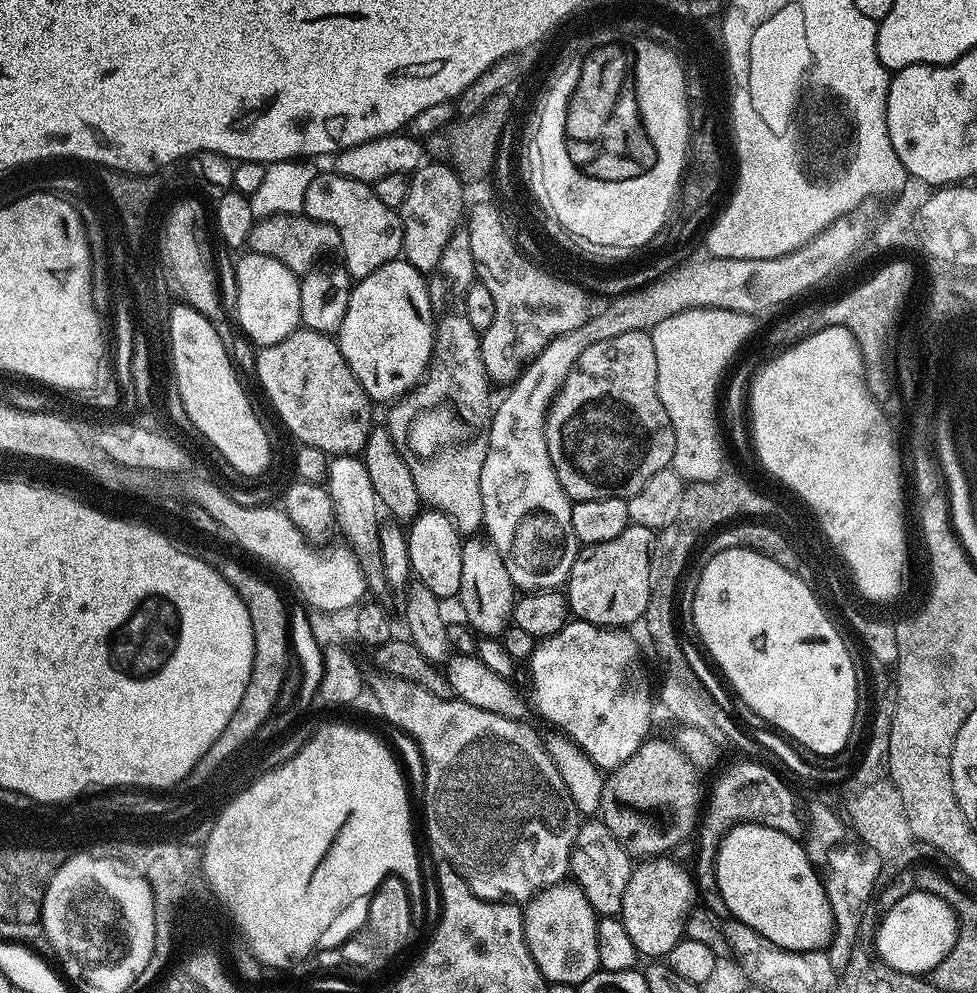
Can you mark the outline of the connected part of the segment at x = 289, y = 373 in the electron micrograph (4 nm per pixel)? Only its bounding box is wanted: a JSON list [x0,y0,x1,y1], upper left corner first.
[255,327,374,458]

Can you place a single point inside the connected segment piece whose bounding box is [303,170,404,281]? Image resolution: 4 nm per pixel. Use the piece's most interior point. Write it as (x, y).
(370, 233)

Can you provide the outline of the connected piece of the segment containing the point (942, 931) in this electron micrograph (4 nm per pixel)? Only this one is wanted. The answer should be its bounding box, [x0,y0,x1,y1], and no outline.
[874,890,956,974]

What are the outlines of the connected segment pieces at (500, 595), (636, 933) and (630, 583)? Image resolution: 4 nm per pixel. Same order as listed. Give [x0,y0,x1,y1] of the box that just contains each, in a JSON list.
[[459,538,518,638],[619,858,694,957],[566,523,653,629]]

